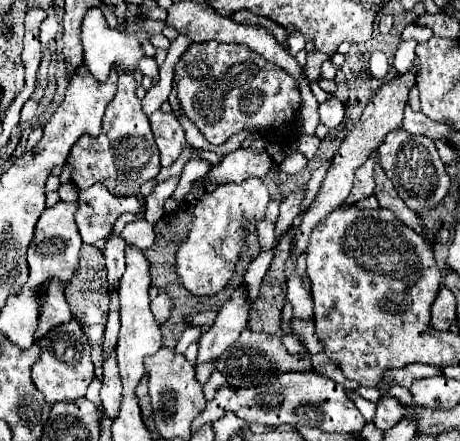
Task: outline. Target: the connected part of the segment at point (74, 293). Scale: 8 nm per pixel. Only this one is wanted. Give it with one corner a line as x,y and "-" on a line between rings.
82,245
80,251
80,265
76,275
72,277
70,285
64,289
66,301
70,305
72,317
82,325
82,331
88,339
91,347
91,358
96,365
96,377
102,377
102,343
104,338
104,329
106,329
106,319
108,319
108,291
106,291
106,269
104,269
104,255
98,247
94,245

